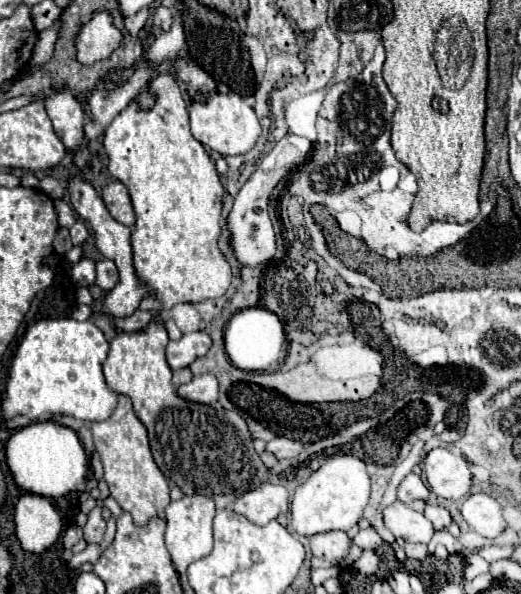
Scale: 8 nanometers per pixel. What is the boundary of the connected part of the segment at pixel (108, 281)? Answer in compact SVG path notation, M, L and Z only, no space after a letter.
M109 258L97 260L97 286L103 288L105 292L113 290L119 284L119 270L115 270L115 262Z

